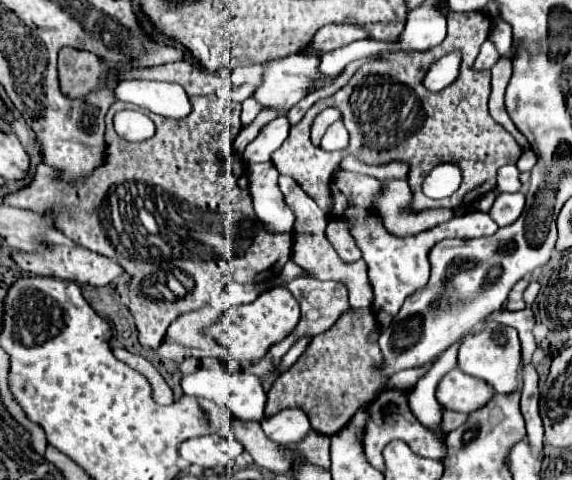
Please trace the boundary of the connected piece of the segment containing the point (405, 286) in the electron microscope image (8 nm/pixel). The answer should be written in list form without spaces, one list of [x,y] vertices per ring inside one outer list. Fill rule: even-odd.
[[[335,169],[333,179],[331,179],[331,195],[333,195],[333,207],[331,207],[331,219],[341,219],[349,223],[351,235],[355,237],[355,243],[359,245],[363,259],[369,267],[369,279],[373,285],[373,315],[377,317],[381,329],[387,329],[393,321],[393,317],[399,313],[403,301],[417,291],[419,287],[423,287],[428,282],[430,276],[430,265],[428,260],[429,249],[441,241],[441,239],[449,239],[449,237],[489,237],[493,235],[499,227],[497,223],[489,217],[489,213],[483,211],[473,211],[473,213],[463,213],[463,215],[455,215],[449,223],[441,223],[425,233],[413,235],[413,237],[395,237],[391,235],[385,225],[383,225],[383,217],[375,213],[377,207],[377,199],[381,193],[383,183],[379,179],[373,179],[369,175],[363,173],[355,173],[355,171],[343,171],[343,169]]]

